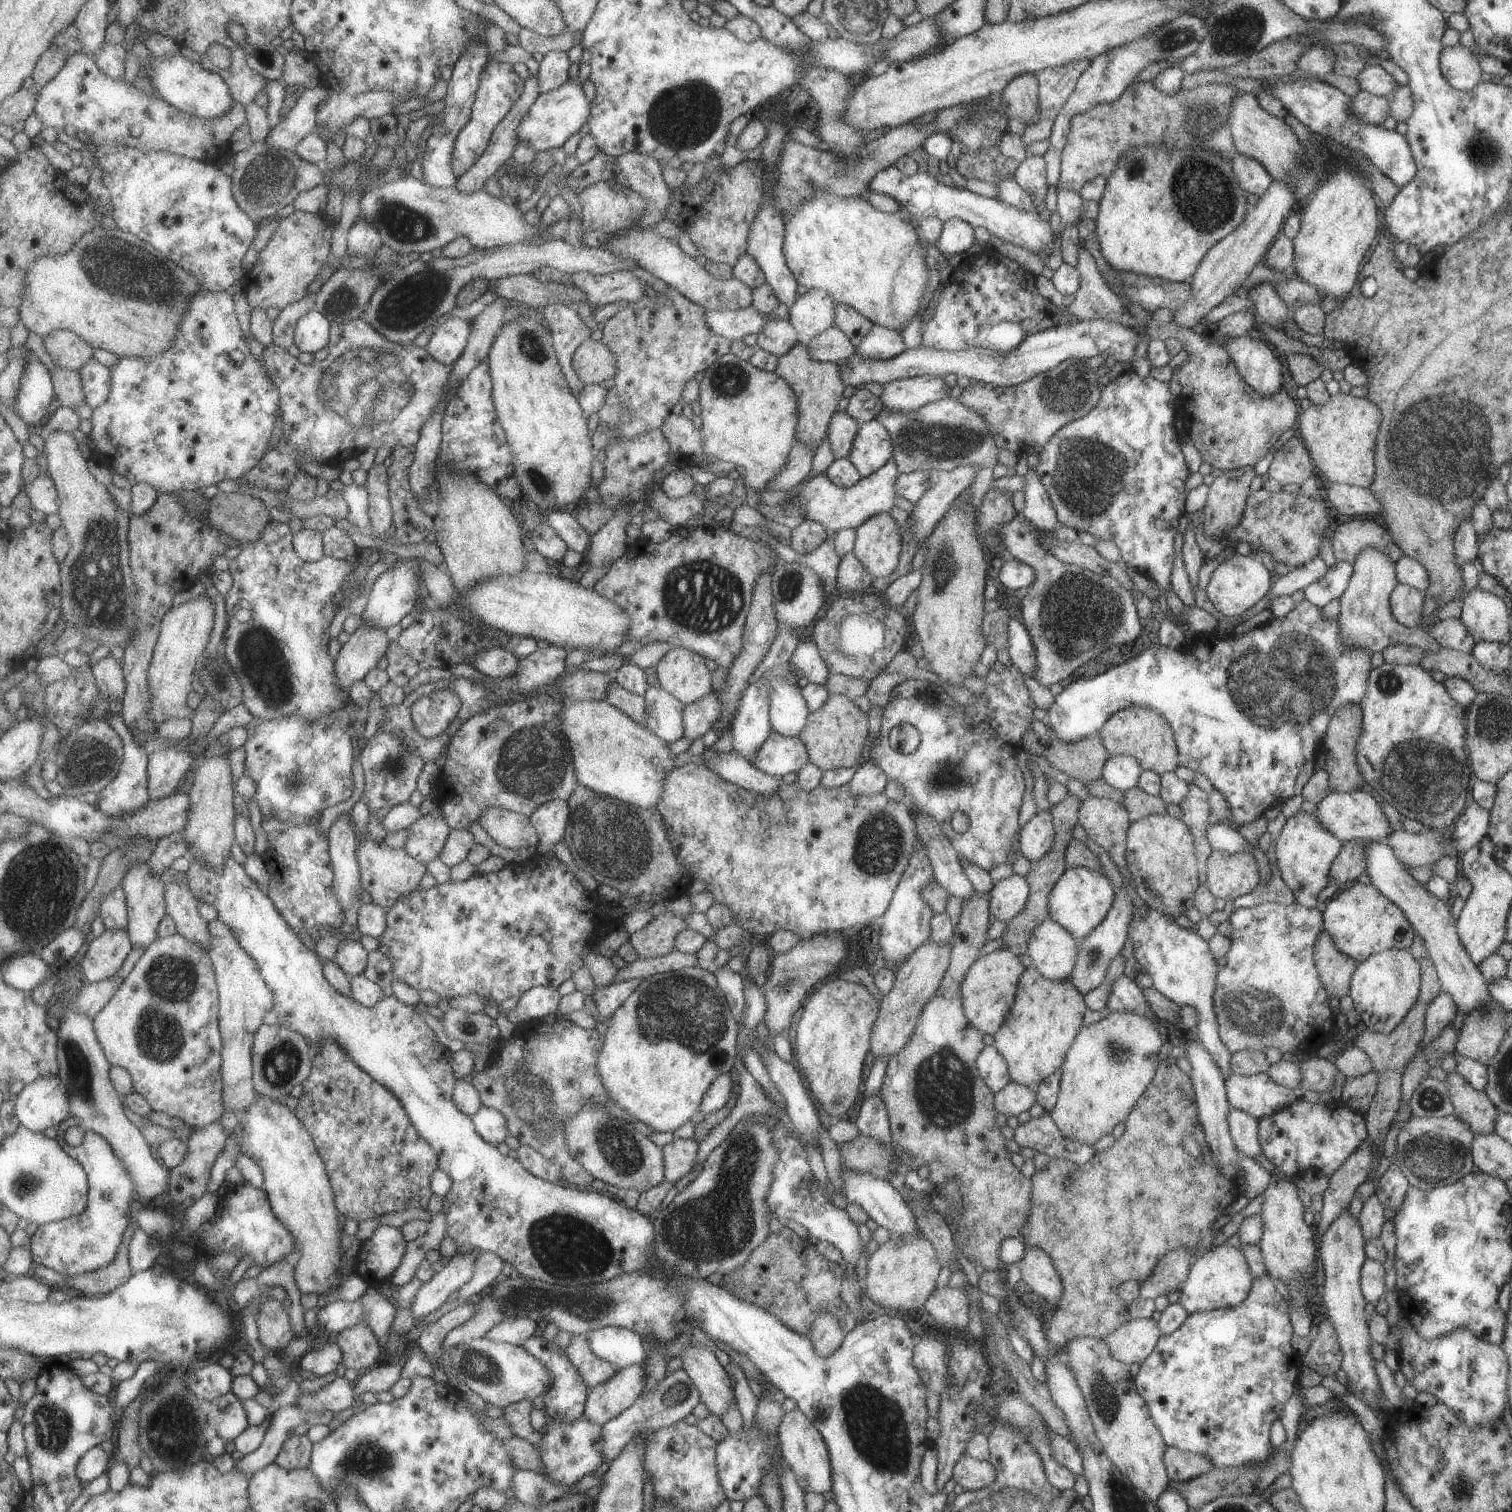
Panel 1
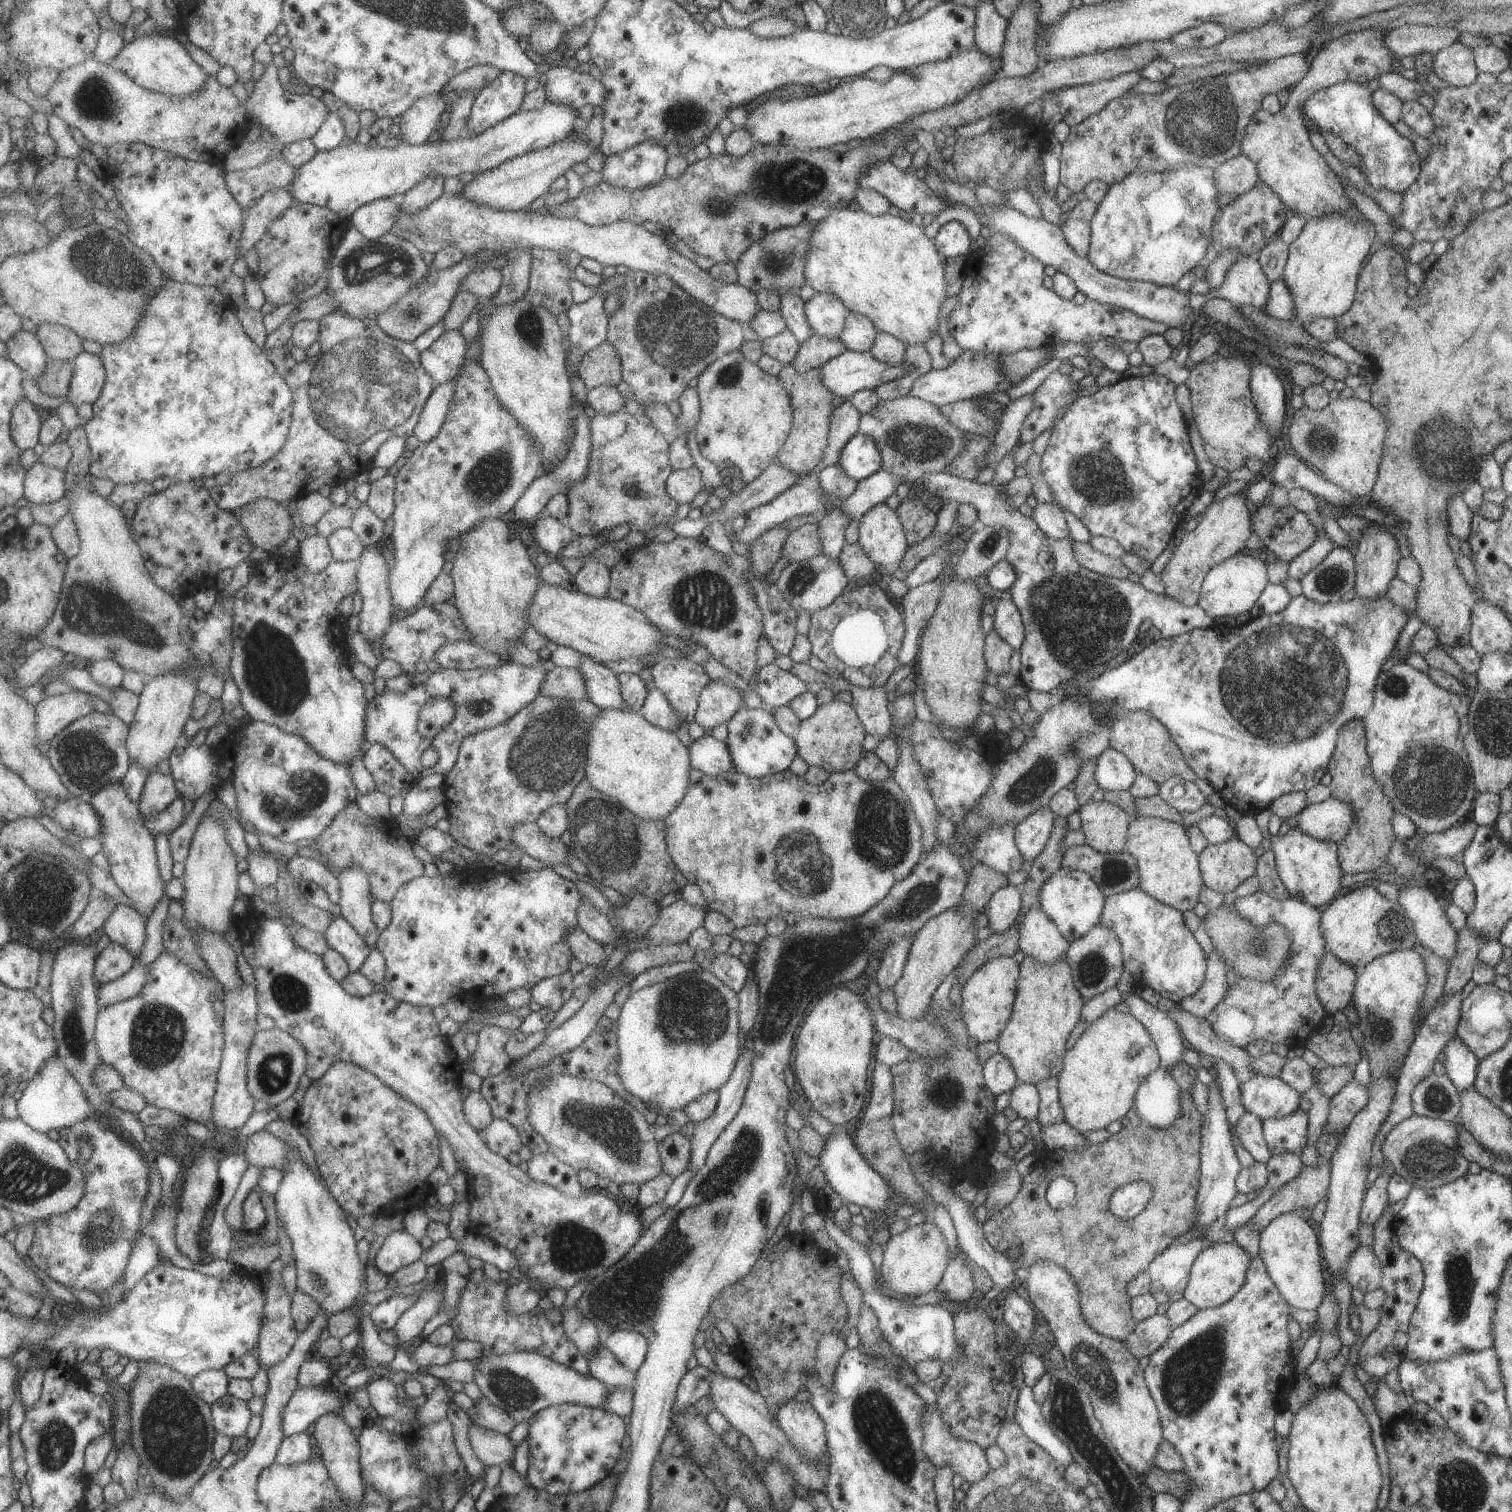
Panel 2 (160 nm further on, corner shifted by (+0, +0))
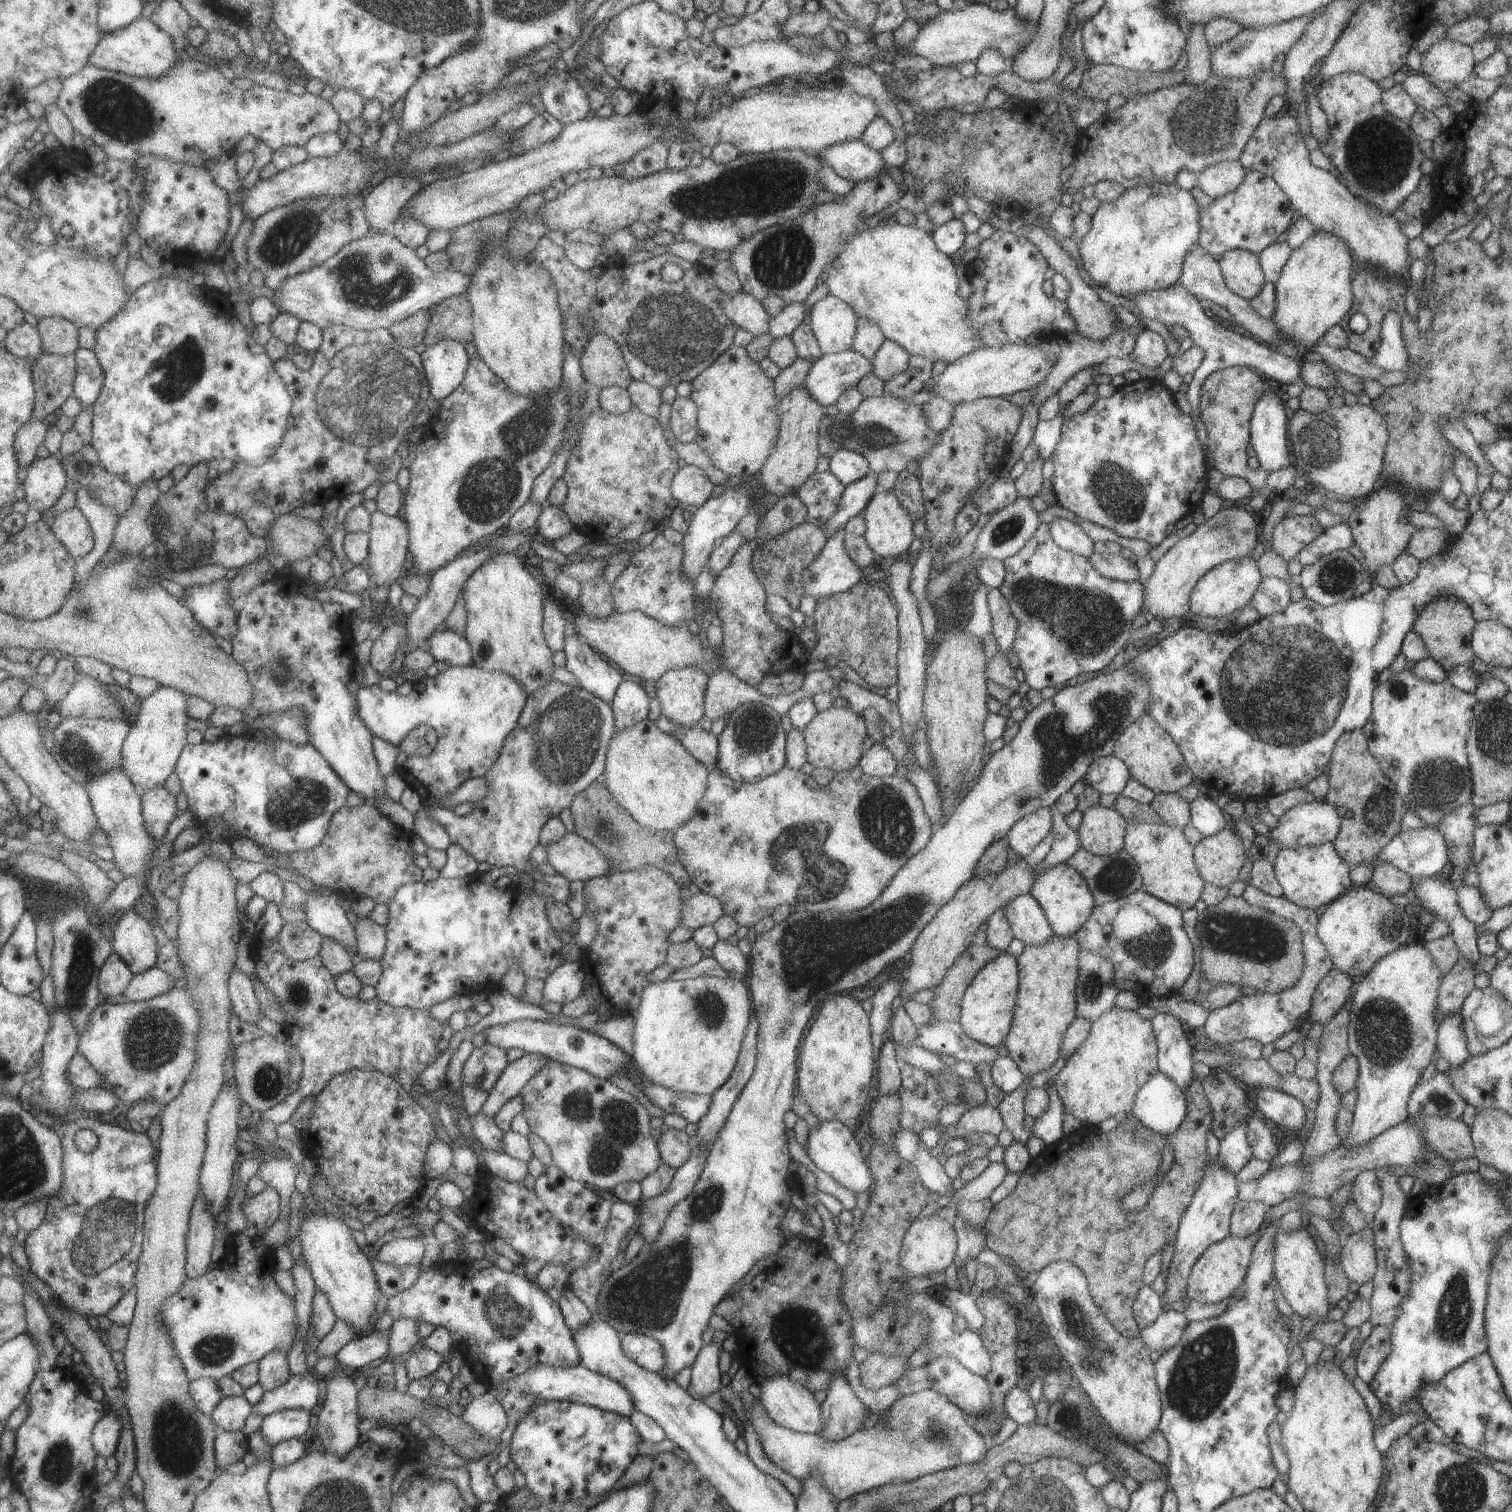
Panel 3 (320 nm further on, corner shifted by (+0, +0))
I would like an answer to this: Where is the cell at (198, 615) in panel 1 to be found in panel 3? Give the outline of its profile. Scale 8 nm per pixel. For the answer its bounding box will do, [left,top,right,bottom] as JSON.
[123,686,190,793]

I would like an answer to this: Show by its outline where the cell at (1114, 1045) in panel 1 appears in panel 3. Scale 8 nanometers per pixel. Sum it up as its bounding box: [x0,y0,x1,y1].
[1051,1006,1158,1128]

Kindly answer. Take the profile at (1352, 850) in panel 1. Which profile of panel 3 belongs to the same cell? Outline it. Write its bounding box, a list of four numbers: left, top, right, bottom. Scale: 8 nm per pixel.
[1325,729,1407,869]

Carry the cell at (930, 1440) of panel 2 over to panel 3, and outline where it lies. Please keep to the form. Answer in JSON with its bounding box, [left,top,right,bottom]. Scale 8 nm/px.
[743,1388,988,1501]

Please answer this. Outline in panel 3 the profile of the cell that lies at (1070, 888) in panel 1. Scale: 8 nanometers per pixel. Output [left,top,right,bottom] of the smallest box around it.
[1028,863,1095,938]

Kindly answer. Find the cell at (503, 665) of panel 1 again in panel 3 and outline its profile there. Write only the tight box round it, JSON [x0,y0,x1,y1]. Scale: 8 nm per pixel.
[427,628,474,667]

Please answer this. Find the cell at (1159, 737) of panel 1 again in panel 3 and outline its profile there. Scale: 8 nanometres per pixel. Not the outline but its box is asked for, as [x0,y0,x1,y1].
[1113,712,1194,793]

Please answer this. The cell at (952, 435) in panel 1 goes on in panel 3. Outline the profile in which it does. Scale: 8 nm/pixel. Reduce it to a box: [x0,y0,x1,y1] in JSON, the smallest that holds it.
[817,394,939,476]

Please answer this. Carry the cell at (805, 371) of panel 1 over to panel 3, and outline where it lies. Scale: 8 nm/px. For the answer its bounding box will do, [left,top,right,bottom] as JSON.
[758,385,826,497]

